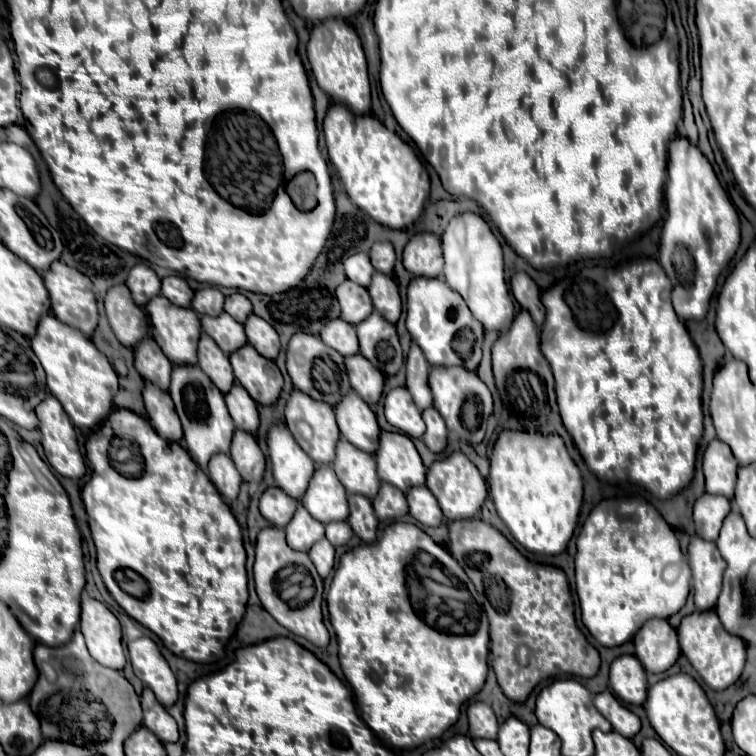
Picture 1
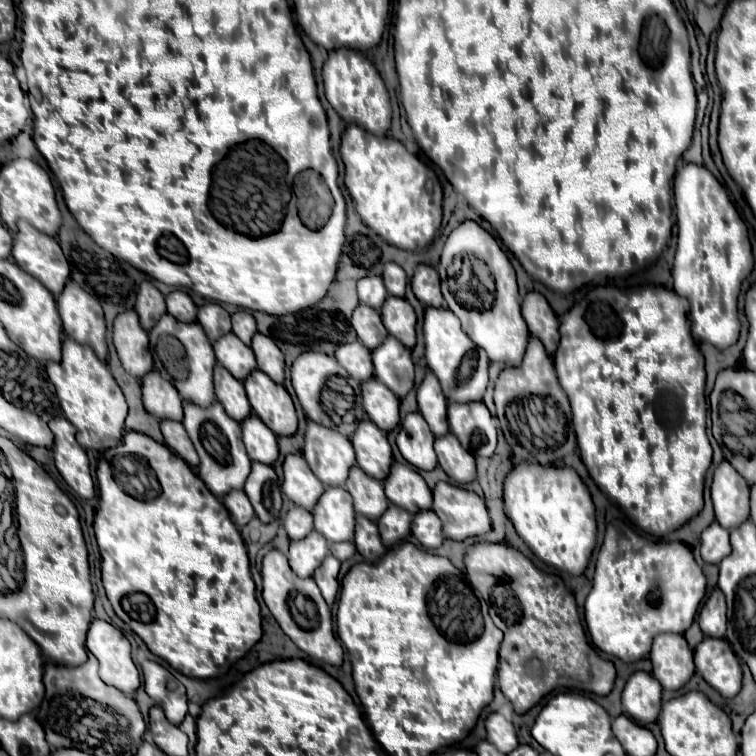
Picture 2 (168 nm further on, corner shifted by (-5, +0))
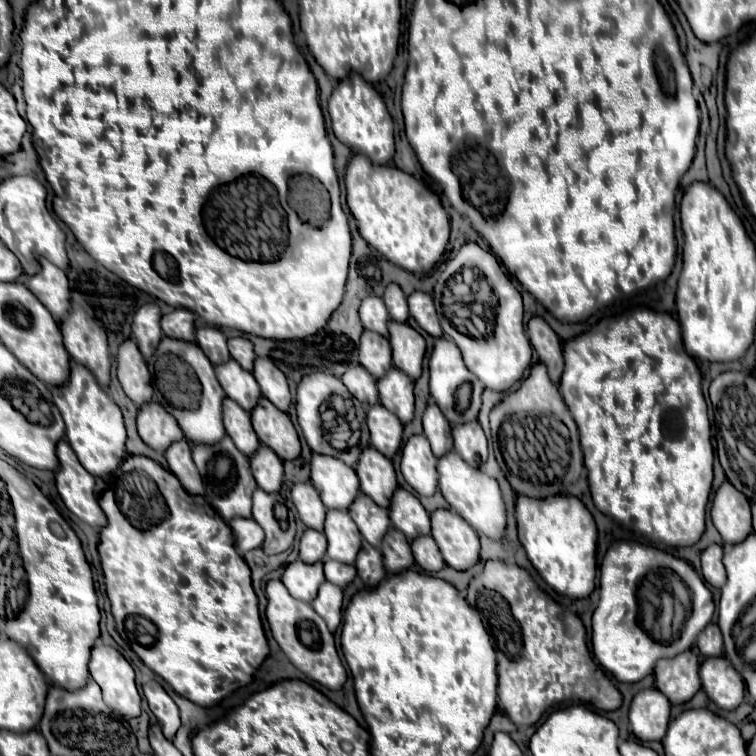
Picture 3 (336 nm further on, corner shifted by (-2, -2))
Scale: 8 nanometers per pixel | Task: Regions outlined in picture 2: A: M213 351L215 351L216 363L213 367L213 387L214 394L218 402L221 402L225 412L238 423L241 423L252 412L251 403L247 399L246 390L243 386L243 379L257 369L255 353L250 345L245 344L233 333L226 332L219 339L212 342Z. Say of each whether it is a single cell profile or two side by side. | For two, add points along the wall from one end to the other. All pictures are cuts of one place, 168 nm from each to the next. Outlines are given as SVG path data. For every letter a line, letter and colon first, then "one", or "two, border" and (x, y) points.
A: two, border (216, 361), (219, 361), (241, 381)

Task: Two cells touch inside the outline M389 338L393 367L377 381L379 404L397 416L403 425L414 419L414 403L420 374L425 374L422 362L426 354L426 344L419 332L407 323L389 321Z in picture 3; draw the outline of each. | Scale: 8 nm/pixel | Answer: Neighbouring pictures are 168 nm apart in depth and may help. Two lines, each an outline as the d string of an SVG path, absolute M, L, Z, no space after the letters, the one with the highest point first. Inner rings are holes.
M389 321L388 330L393 367L418 384L420 374L425 374L422 365L427 349L424 338L407 323Z
M392 367L377 381L379 404L397 416L403 425L414 419L417 384L404 372Z

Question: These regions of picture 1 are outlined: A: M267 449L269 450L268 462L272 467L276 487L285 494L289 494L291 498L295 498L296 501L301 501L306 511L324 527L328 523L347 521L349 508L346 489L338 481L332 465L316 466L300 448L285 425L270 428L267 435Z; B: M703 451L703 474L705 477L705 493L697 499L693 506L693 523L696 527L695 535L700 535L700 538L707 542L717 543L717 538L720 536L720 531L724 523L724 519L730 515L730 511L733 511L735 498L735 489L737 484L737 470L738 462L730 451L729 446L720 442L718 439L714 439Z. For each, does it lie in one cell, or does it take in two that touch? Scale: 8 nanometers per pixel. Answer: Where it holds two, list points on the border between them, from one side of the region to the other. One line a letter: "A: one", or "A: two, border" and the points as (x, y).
A: two, border (316, 466), (309, 479), (307, 488), (300, 498), (301, 500)
B: two, border (705, 493), (722, 494), (731, 502)

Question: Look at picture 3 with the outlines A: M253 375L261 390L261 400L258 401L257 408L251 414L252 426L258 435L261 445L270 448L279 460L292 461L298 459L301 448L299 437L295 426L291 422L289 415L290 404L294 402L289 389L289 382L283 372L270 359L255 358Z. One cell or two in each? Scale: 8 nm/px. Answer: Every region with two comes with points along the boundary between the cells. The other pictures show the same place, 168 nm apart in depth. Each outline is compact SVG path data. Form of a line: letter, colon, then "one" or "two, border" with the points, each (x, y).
A: two, border (261, 397), (266, 397), (279, 410), (286, 413)

